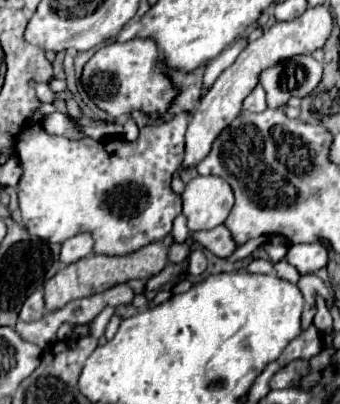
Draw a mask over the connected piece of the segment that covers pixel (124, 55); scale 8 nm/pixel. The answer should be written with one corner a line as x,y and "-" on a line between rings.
134,37
126,43
110,43
94,53
94,57
86,63
82,83
90,99
110,113
112,117
130,115
132,111
140,111
152,119
166,115
172,101
178,95
176,85
160,69
162,61
158,55
158,45
154,39

